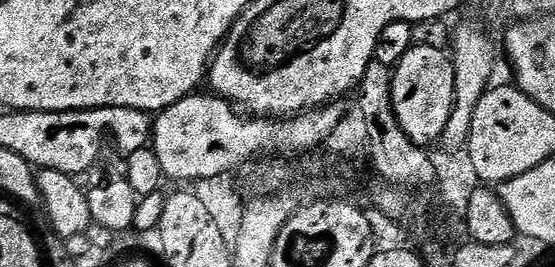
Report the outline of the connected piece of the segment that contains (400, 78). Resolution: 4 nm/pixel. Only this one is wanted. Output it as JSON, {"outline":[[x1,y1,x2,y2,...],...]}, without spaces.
{"outline":[[413,46,401,59,393,70,393,107,395,116,407,132,407,136,416,146,432,147,432,142,442,137,447,128,447,120,451,120,453,102,457,98,457,67,454,66,452,57,445,54,437,46]]}

